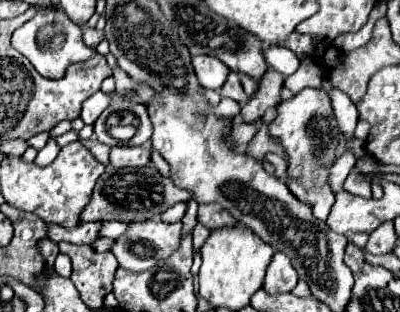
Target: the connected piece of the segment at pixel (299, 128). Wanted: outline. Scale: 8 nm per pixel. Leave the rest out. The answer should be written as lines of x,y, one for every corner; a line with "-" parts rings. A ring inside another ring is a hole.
304,88
290,100
282,100
276,106
278,116
268,124
268,132
280,138
280,144
288,152
288,188
300,200
312,204
314,216
326,220
330,208
334,206
334,194
326,184
328,170
324,168
336,158
338,150
338,124
330,106
330,98
320,88

